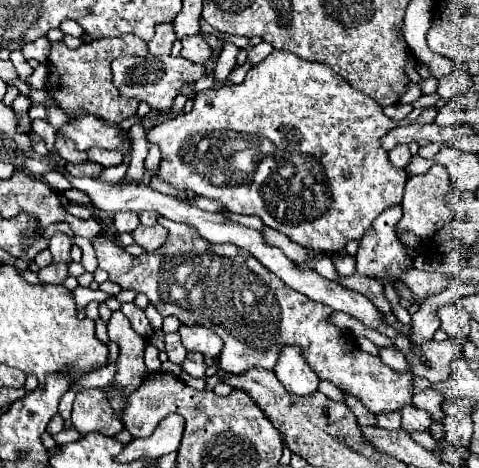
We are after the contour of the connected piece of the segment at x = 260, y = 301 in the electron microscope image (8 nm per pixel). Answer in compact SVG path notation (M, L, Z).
M162 216L158 223L168 230L168 241L160 249L142 253L140 257L128 255L104 237L94 239L98 267L122 289L144 293L162 317L174 315L184 325L214 329L224 341L218 357L224 371L244 373L250 367L274 369L284 345L300 345L320 379L330 379L336 387L356 395L374 415L402 411L402 407L414 405L414 377L390 369L380 357L362 353L352 335L342 335L338 327L330 325L330 307L290 289L248 251L236 245L214 245L204 241L196 229Z

